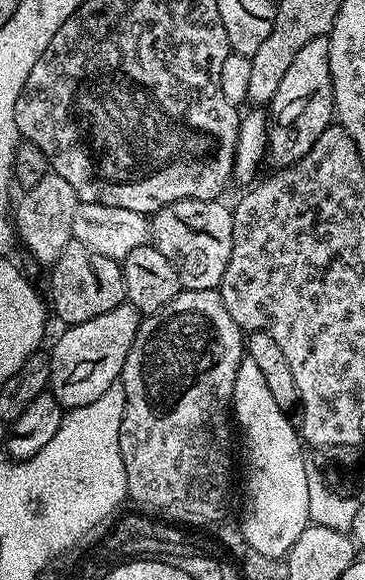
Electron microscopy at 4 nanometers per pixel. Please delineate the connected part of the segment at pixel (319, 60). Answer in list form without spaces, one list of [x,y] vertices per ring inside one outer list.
[[[316,37],[299,47],[291,67],[287,67],[283,79],[279,79],[279,91],[269,100],[265,126],[268,164],[273,164],[274,170],[294,165],[334,121],[329,43],[325,37]]]

